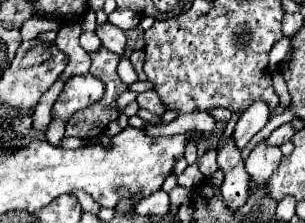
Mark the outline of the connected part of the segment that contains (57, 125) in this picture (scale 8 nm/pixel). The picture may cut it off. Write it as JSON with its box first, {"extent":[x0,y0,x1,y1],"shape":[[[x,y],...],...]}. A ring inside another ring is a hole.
{"extent":[46,75,104,147],"shape":[[[74,75],[72,79],[66,81],[62,93],[58,95],[58,101],[52,107],[52,123],[46,131],[46,141],[54,147],[60,147],[62,137],[64,137],[64,119],[68,115],[74,115],[76,111],[82,111],[96,101],[104,97],[104,83],[96,77],[88,75]]]}

